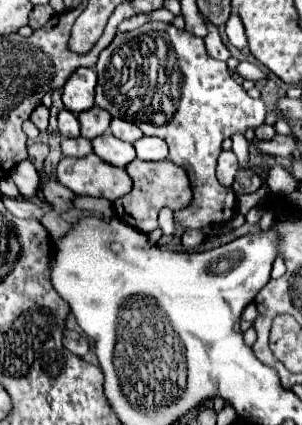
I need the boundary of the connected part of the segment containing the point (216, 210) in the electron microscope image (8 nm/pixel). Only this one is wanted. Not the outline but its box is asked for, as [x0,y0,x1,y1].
[136,22,266,248]

